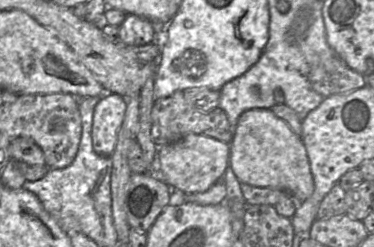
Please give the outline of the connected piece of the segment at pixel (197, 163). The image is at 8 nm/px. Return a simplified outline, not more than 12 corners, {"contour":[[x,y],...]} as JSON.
{"contour":[[187,134],[158,146],[171,189],[207,191],[224,176],[229,144]]}

